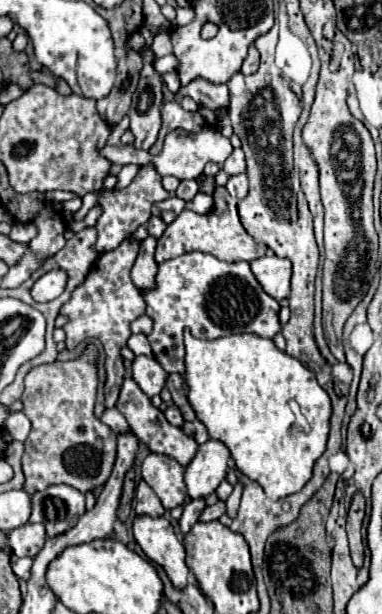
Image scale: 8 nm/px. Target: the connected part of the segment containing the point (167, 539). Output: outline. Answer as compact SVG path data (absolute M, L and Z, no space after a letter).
M135 517L133 535L143 553L161 565L175 589L187 587L189 567L185 565L185 547L177 539L171 523L165 517Z

